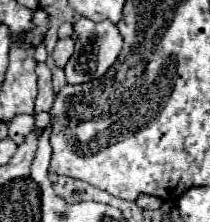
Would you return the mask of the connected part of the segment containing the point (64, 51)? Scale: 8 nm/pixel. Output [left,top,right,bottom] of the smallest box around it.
[52,36,74,68]

